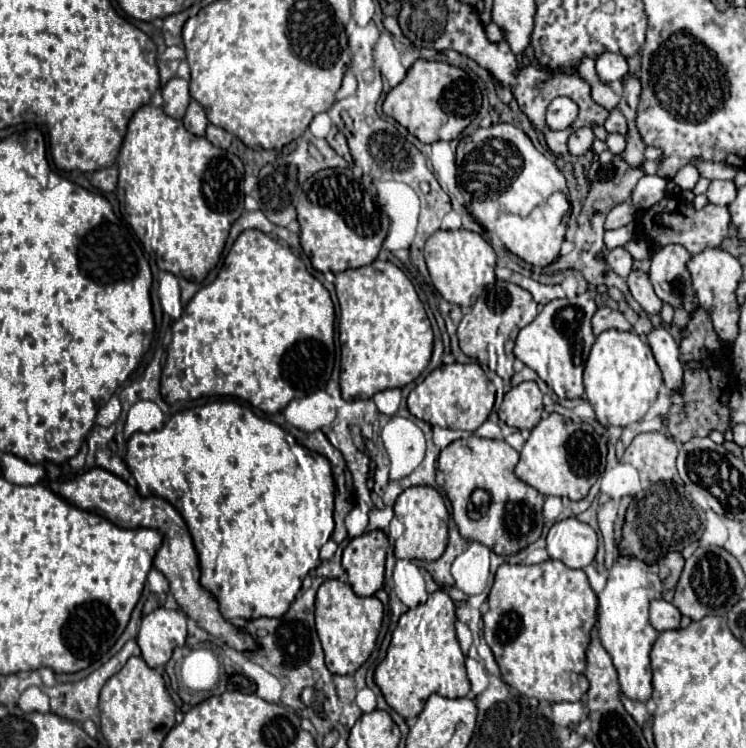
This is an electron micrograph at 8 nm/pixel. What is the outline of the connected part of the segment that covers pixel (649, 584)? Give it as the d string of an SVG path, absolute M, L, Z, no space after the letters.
M619 555L609 571L605 589L597 595L599 597L599 639L605 651L611 655L613 665L617 669L617 675L621 675L621 693L629 699L647 701L651 697L651 665L649 665L649 653L653 643L657 641L659 633L649 623L649 605L653 599L663 599L663 581L659 575L659 565L647 565L645 561L629 555Z

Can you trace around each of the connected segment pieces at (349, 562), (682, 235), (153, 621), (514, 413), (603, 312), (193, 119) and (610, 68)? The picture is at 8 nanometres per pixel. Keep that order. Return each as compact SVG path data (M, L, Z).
M383 531L363 533L345 547L343 569L359 597L371 597L383 587L387 549L389 539Z
M665 197L661 203L653 205L653 209L647 209L639 215L639 223L643 229L643 237L655 247L663 247L669 243L679 243L683 245L691 255L699 253L707 247L717 247L723 237L727 235L729 227L729 211L727 207L717 207L717 205L707 205L701 211L695 211L693 205L685 203L681 197Z
M159 607L145 615L139 627L137 643L149 667L165 665L175 647L181 647L187 637L187 617L179 609Z
M525 381L505 393L499 419L505 421L509 427L517 429L533 429L541 421L543 413L543 393L539 391L537 383Z
M599 307L597 313L593 315L593 333L601 335L607 329L629 331L631 325L627 323L627 319L625 319L625 315L621 311L613 311L609 307Z
M191 99L189 107L187 107L183 123L185 123L185 129L189 129L189 133L193 133L193 135L205 135L207 117L205 117L203 107L195 99Z
M605 51L595 59L597 65L597 75L603 83L611 83L611 81L619 81L625 73L627 73L627 59L619 53L611 53Z

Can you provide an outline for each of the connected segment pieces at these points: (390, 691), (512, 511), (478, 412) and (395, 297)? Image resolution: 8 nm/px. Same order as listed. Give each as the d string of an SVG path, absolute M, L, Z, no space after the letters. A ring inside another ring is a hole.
M435 591L415 609L401 615L385 659L375 669L375 683L387 705L403 719L415 719L429 695L439 693L449 699L467 697L471 683L465 673L465 655L455 637L455 603L445 591Z
M475 435L453 441L453 445L447 445L439 455L439 471L445 475L443 489L453 505L453 519L459 527L459 533L469 541L487 545L491 551L503 557L515 555L523 547L535 543L543 529L543 495L515 477L517 461L519 453L505 441L481 439ZM477 487L483 487L491 493L491 505L485 517L473 521L467 515L467 505L471 491Z
M477 363L441 365L435 371L431 371L409 393L407 407L409 407L411 415L415 415L417 419L421 419L429 425L461 429L461 431L475 431L487 421L487 417L493 409L493 401L489 399L487 385L489 385L489 379Z
M375 259L371 265L335 275L341 307L341 395L345 401L371 399L375 393L413 383L429 365L433 331L413 283L391 261Z

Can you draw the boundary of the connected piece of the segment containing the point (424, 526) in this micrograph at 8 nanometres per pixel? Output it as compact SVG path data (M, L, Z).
M409 487L405 489L393 506L395 517L405 525L403 535L395 541L397 559L421 559L435 561L443 555L448 544L449 512L443 497L433 487Z

